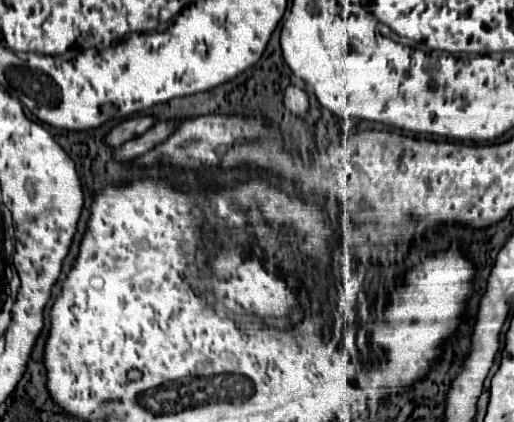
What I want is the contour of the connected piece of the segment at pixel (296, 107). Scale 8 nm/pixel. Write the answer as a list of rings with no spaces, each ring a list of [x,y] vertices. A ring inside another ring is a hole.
[[[288,86],[286,92],[284,92],[284,106],[296,116],[306,116],[306,112],[308,112],[308,94],[298,86]]]

